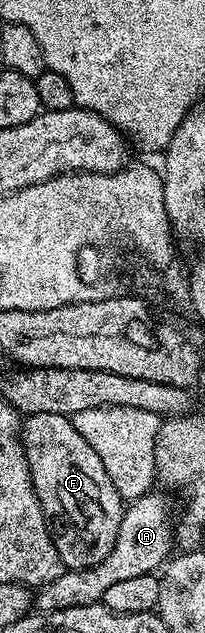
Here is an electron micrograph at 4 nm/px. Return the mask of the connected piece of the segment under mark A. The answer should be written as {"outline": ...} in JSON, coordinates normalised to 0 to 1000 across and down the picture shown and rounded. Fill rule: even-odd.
{"outline":[[[732,776],[707,785],[639,793],[595,814],[595,833],[556,858],[556,870],[459,896],[317,899],[307,908],[234,924],[190,926],[166,956],[200,968],[322,965],[341,959],[420,959],[502,951],[532,927],[673,908],[761,905],[849,874],[849,804],[800,785]]]}

